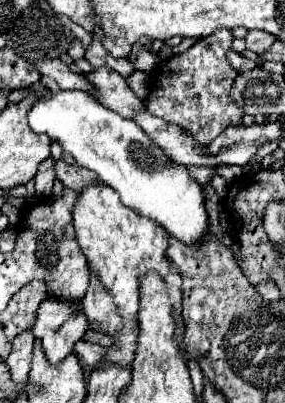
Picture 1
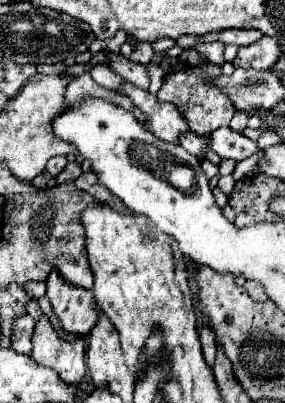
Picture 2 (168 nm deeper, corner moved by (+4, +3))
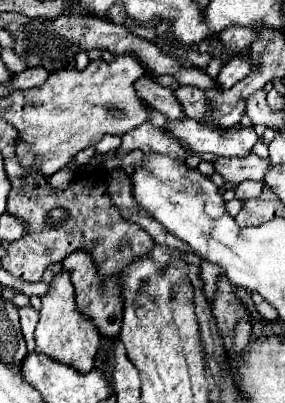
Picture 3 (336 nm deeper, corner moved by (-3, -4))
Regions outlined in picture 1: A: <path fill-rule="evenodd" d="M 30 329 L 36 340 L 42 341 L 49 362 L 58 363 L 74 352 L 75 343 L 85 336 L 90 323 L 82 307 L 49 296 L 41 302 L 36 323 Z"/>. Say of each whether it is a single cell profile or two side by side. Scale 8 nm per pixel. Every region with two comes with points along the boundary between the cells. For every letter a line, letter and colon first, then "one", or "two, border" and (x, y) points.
A: one

